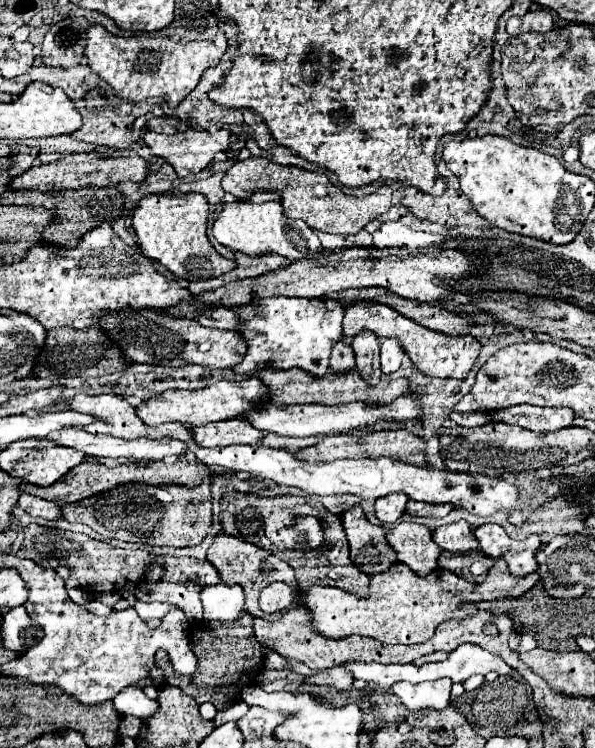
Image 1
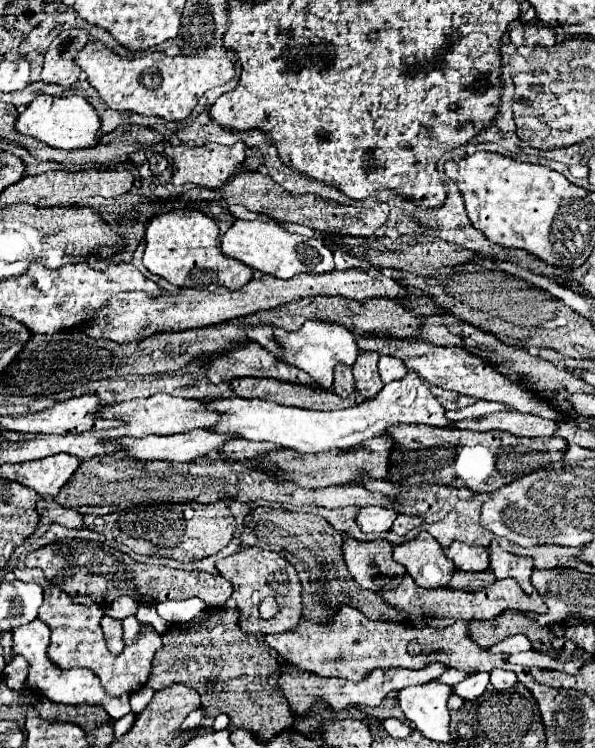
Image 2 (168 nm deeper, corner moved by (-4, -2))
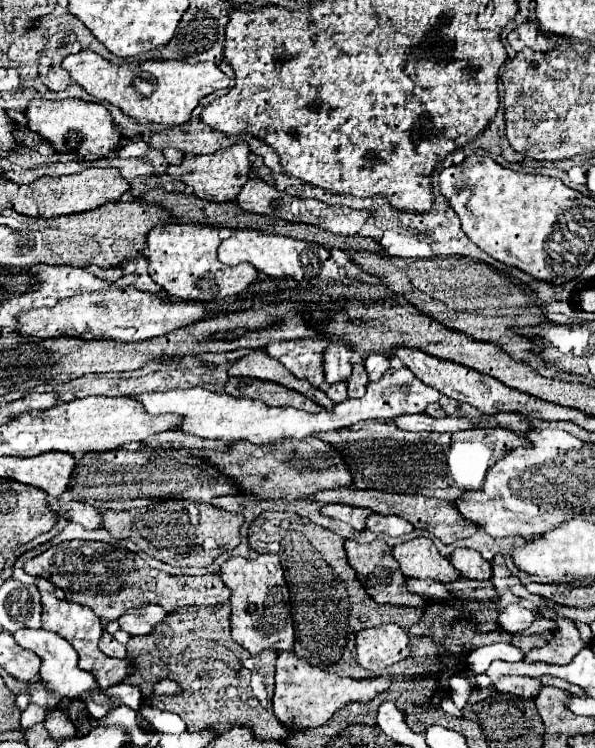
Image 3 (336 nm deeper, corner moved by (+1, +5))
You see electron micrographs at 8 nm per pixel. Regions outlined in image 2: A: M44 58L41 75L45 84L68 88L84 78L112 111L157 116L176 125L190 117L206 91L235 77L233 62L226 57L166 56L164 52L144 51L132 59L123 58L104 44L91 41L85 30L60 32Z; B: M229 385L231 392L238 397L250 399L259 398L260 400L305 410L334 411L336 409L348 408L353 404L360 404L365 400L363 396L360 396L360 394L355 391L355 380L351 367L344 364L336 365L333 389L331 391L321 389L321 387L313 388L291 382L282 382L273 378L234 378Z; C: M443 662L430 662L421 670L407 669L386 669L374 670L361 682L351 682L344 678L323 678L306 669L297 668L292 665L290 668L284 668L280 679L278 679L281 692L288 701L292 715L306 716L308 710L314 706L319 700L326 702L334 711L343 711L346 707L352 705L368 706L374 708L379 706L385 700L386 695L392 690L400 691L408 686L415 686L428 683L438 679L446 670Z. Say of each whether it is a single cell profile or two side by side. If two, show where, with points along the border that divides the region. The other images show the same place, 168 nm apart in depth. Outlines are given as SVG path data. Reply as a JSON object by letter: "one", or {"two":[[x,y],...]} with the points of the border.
{"A":{"two":[[90,41],[76,54],[73,60],[73,63],[80,70],[83,77]]},"B":{"two":[[331,390],[343,398],[354,391]]},"C":"one"}

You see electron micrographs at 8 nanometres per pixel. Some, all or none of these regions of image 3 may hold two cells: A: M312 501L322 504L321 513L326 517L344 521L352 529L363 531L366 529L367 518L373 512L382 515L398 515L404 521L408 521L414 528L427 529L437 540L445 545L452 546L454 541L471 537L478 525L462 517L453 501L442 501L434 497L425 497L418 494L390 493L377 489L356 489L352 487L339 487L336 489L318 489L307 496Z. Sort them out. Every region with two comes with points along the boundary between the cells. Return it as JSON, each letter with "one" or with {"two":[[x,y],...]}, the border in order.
{"A":{"two":[[322,504],[338,502],[355,506],[366,506],[374,511]]}}

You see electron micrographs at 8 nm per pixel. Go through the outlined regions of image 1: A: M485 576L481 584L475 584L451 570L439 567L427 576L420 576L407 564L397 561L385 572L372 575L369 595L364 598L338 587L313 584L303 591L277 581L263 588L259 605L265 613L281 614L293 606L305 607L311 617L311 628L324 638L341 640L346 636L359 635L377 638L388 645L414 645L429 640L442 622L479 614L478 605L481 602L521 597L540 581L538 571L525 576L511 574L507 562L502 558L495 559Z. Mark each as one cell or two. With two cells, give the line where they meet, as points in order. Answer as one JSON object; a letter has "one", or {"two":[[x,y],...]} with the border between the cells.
{"A":"one"}

